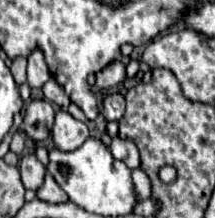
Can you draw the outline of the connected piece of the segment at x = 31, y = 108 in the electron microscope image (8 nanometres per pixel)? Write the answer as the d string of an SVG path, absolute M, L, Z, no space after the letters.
M45 99L41 101L31 101L25 107L25 117L23 117L23 131L27 133L27 137L31 137L33 141L43 141L49 137L51 127L53 127L53 105Z

